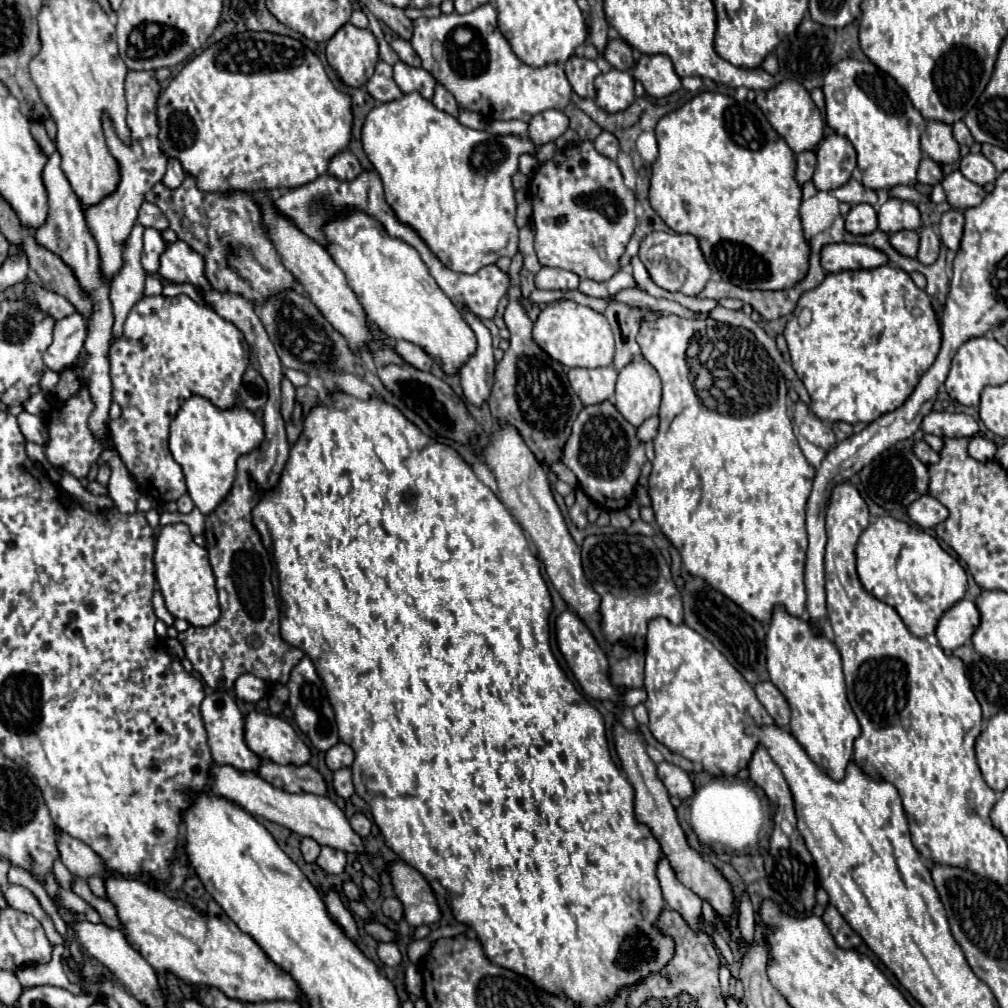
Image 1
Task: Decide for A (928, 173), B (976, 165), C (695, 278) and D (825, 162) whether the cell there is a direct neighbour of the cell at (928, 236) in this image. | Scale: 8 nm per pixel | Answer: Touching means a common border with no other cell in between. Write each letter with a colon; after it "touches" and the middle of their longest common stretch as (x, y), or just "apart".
A: apart
B: apart
C: apart
D: apart

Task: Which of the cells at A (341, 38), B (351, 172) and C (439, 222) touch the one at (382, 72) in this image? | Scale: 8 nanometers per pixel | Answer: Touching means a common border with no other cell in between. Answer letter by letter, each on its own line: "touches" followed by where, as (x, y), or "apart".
A: touches (372, 74)
B: apart
C: touches (390, 100)

